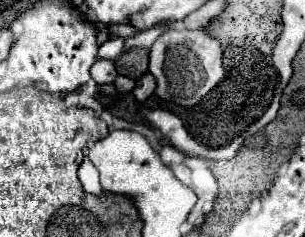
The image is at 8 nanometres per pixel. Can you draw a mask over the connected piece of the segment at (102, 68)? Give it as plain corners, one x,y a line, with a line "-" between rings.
98,60
92,66
92,78
96,80
96,84
110,84
116,80
116,68
114,68
114,60

